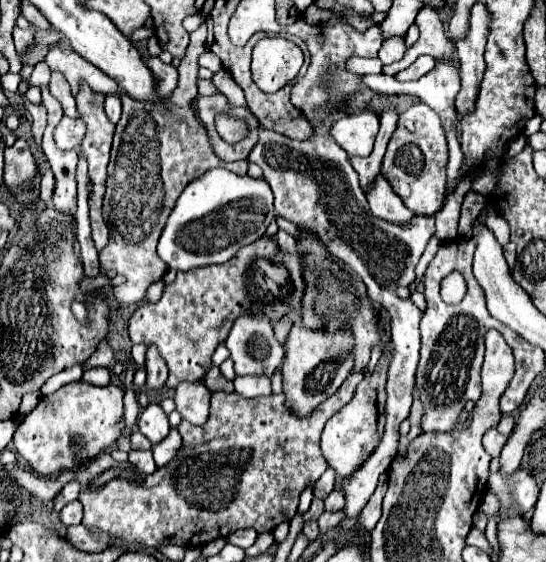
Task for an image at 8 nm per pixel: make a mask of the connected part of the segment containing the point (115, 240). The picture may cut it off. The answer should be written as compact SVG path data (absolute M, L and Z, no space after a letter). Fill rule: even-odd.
M203 23L191 33L187 55L181 59L177 69L179 85L165 101L139 103L121 93L123 113L119 119L119 129L115 129L103 197L103 219L109 225L109 243L99 253L99 261L103 269L115 269L127 277L127 281L113 291L115 299L125 305L143 301L147 287L161 279L167 271L165 261L157 255L157 241L181 191L213 167L225 167L237 175L247 173L247 161L227 163L213 153L207 131L193 111L193 101L197 97L199 57L207 51L205 37L207 25Z

